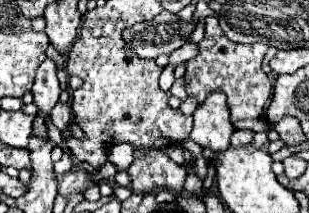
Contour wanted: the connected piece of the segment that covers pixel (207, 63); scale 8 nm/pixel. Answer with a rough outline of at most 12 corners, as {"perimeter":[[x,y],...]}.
{"perimeter":[[206,17],[186,61],[188,95],[228,97],[232,123],[260,119],[272,95],[266,43],[226,39]]}

